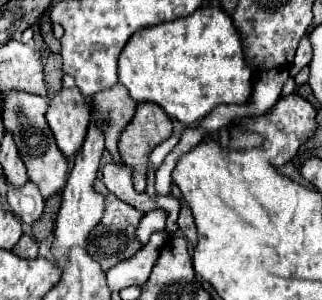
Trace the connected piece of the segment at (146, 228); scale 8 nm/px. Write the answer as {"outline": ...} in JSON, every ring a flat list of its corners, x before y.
{"outline":[[156,208,148,214,144,214,142,222,138,226,138,240,142,240,142,244,146,244,150,234,154,234,158,230,166,230,166,220,168,220,168,214,162,208]]}

